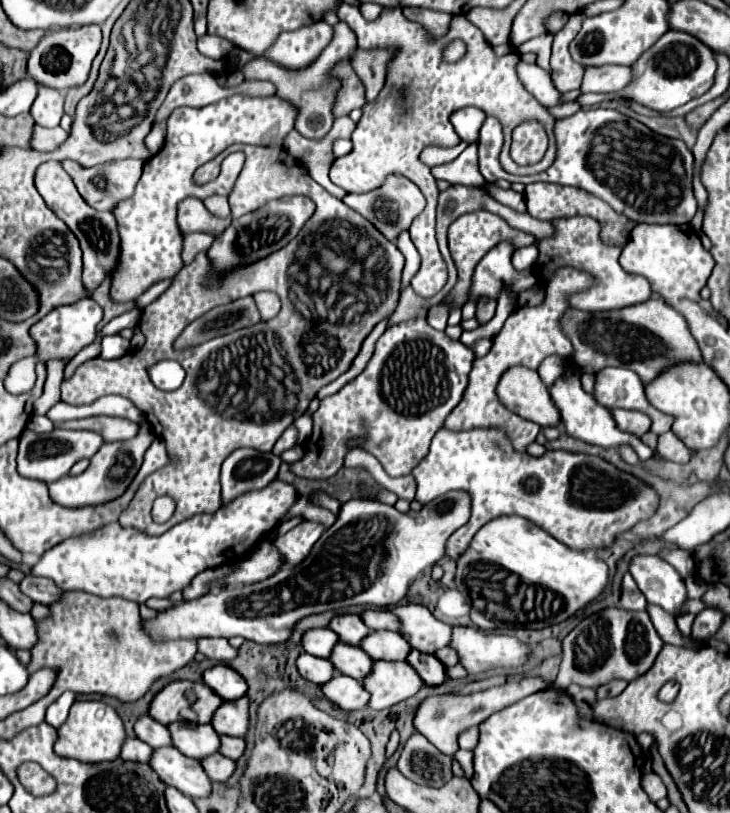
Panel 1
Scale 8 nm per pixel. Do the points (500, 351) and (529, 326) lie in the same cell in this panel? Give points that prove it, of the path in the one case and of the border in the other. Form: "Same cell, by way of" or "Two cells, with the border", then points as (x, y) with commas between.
Same cell, by way of (514, 335)

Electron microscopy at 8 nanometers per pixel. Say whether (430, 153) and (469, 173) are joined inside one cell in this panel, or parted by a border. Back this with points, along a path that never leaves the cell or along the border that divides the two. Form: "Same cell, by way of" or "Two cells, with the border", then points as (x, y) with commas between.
Two cells, with the border (431, 167), (452, 163), (468, 147), (468, 144)

